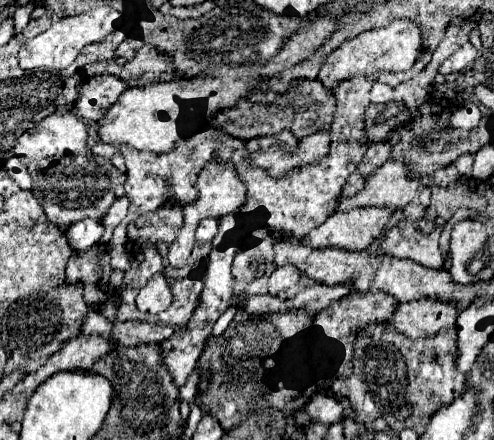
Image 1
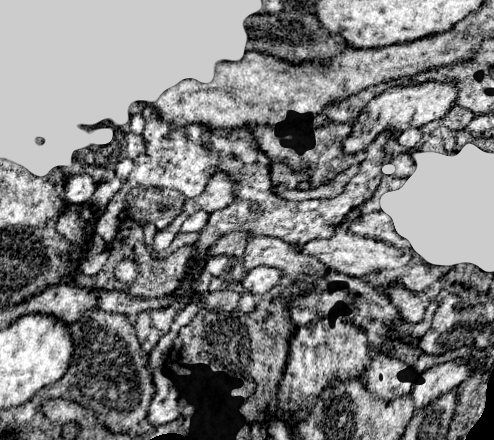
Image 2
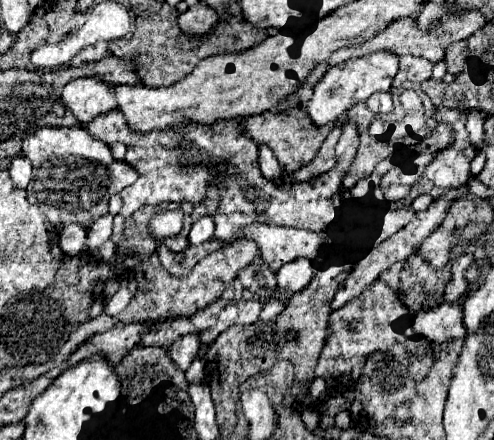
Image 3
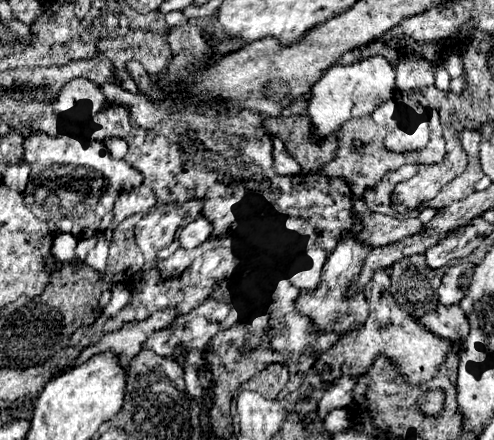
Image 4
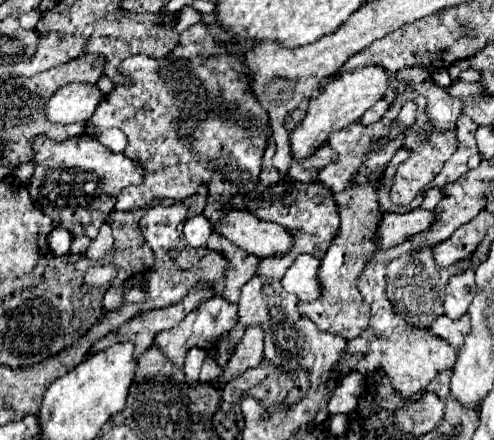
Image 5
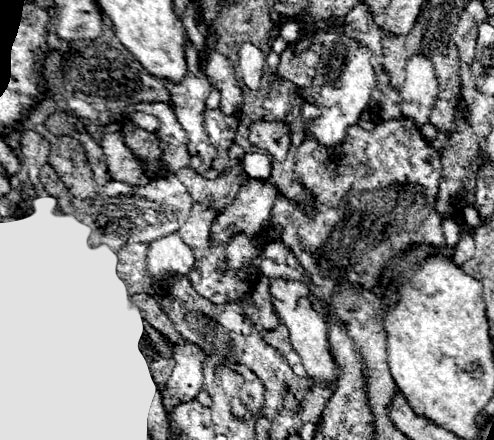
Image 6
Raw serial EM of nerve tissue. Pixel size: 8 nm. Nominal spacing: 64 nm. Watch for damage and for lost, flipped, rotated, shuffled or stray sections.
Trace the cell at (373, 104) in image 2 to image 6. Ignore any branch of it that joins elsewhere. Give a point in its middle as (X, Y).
(307, 332)

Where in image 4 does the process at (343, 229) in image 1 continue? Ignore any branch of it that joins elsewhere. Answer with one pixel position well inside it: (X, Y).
(377, 230)

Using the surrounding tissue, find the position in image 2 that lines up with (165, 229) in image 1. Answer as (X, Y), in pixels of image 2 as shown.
(159, 210)

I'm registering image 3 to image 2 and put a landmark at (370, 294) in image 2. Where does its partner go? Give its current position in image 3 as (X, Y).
(388, 258)

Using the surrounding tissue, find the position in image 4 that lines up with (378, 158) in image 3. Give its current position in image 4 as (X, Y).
(389, 169)

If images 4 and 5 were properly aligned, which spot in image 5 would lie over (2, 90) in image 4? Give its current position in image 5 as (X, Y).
(0, 92)

